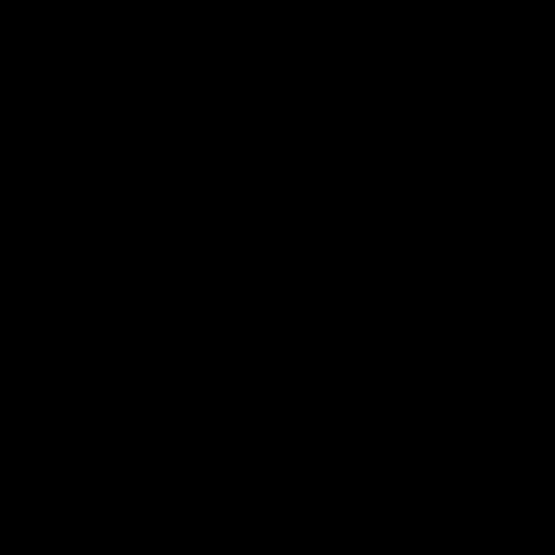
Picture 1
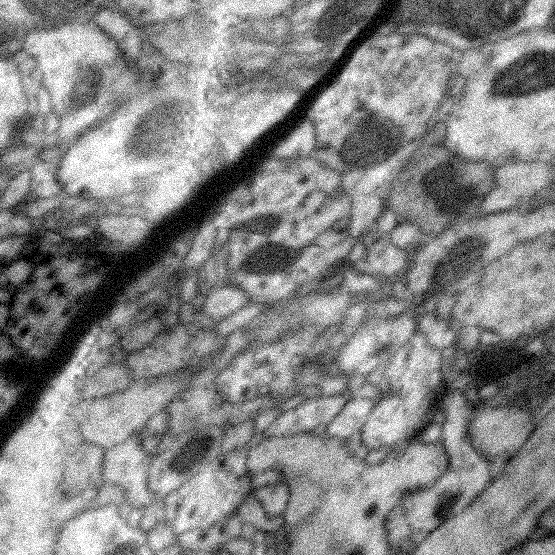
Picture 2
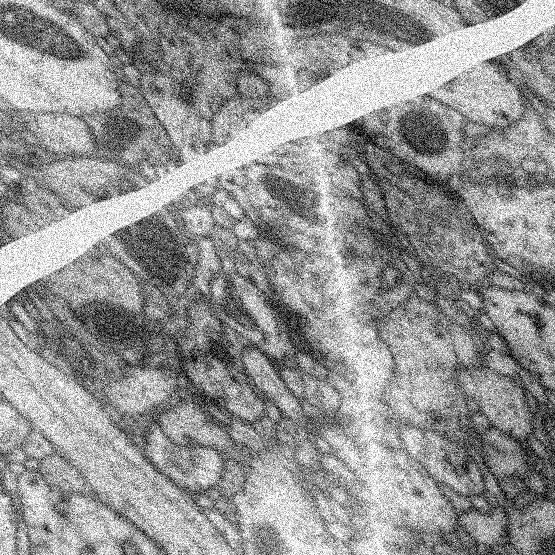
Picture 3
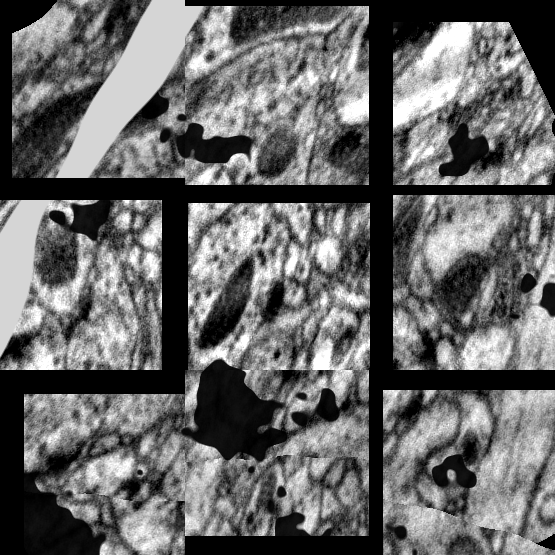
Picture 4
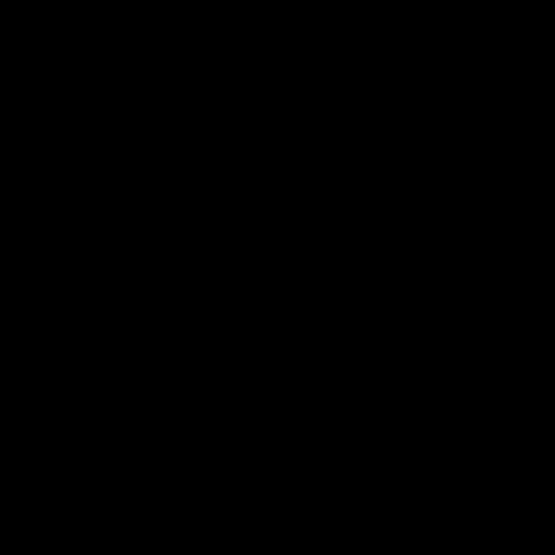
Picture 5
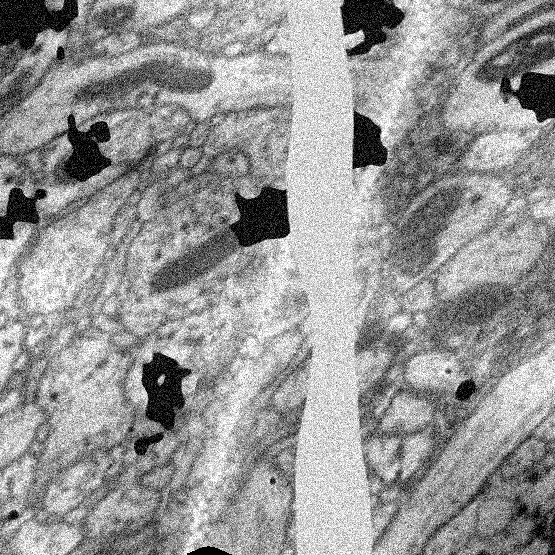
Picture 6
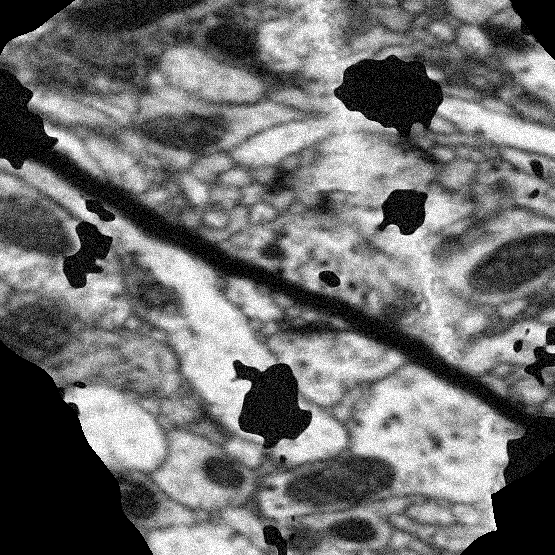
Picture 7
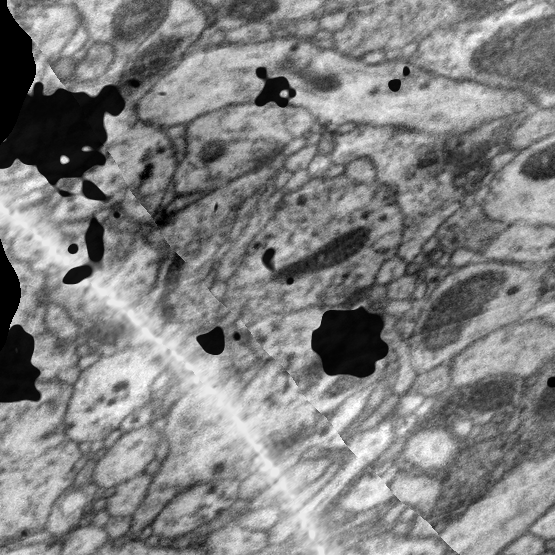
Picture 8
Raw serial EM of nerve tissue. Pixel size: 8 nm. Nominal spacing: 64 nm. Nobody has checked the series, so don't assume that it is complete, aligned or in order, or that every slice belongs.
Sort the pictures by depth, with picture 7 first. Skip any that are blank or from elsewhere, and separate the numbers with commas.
7, 8, 6, 3, 4, 2

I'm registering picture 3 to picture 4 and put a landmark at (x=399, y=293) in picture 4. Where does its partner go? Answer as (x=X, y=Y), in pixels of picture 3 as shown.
(x=174, y=296)

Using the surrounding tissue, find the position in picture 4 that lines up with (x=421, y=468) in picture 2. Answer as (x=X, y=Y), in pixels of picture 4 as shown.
(x=434, y=429)

